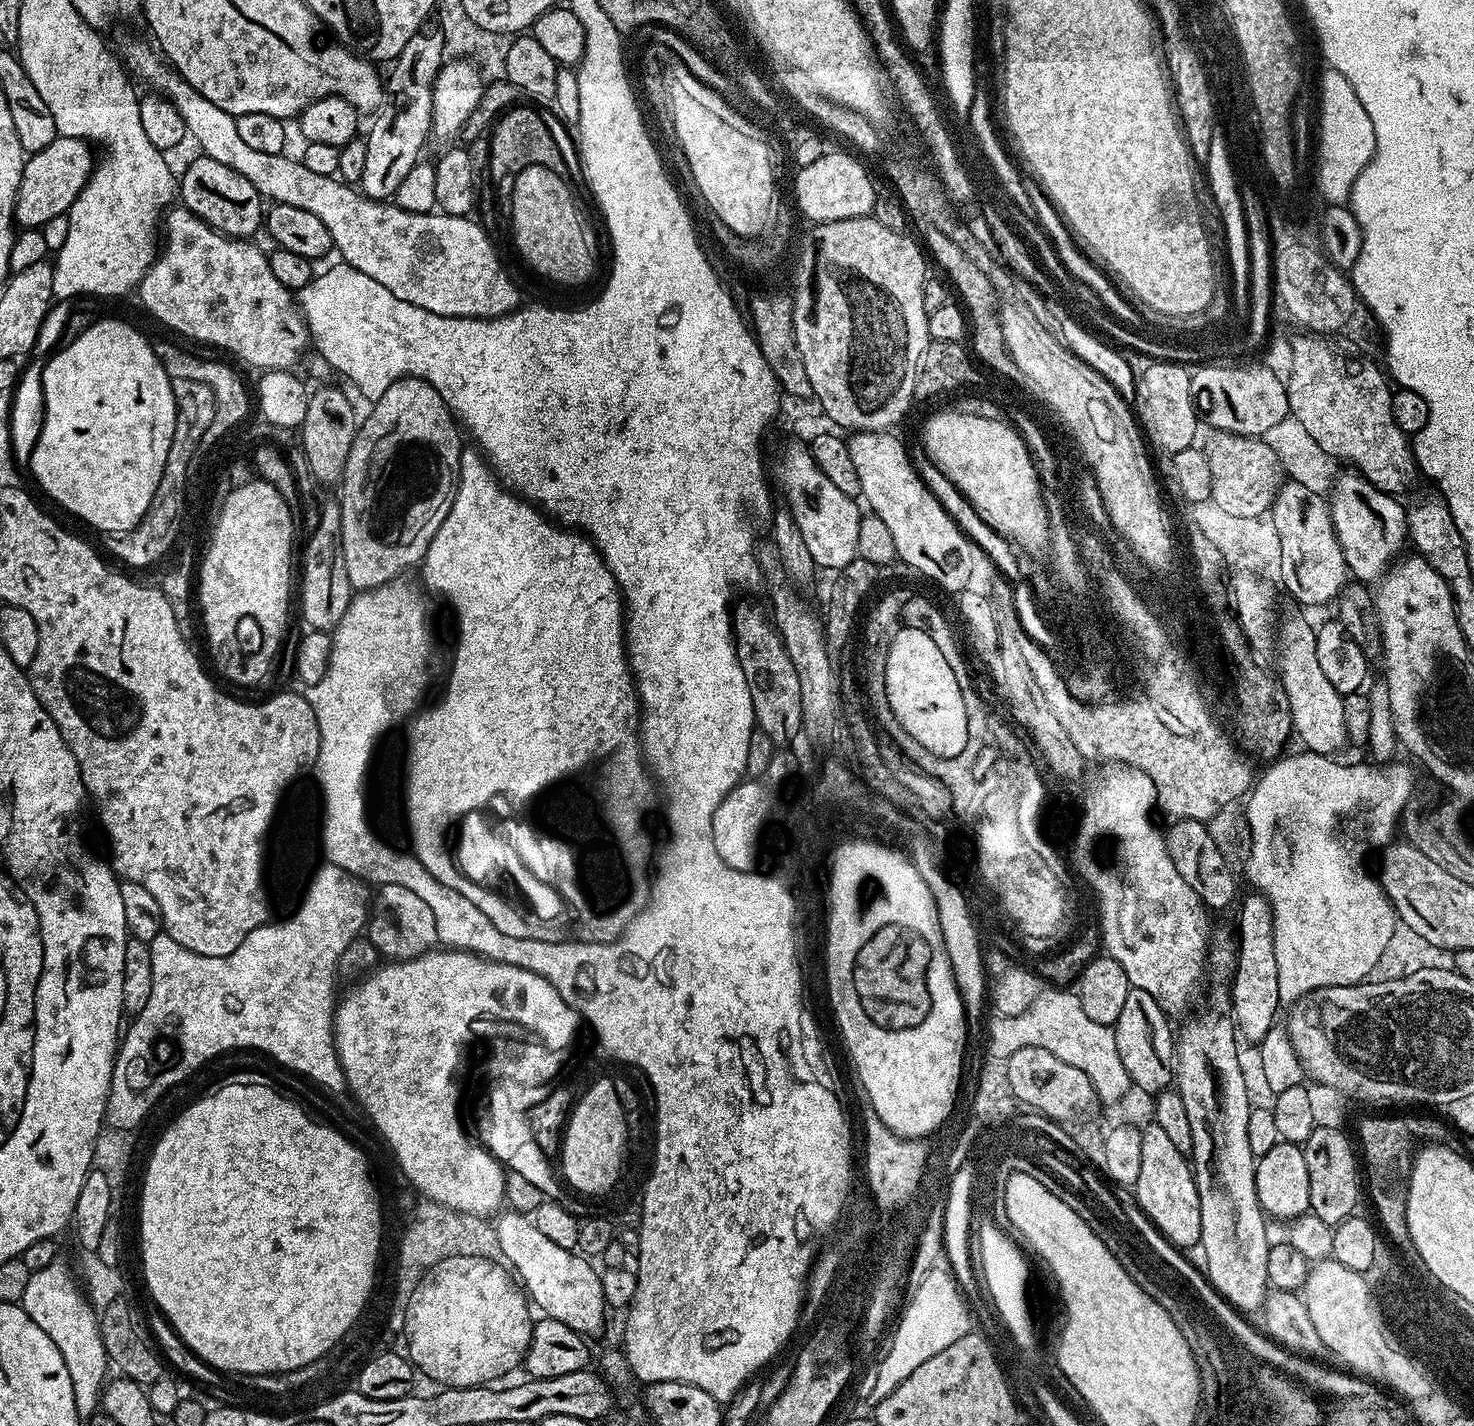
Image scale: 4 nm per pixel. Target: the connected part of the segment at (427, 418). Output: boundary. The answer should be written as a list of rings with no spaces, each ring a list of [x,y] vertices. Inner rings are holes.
[[[406,376],[391,383],[387,387],[386,393],[382,398],[375,401],[371,415],[367,421],[357,427],[354,442],[351,444],[351,452],[346,458],[344,475],[338,481],[340,497],[340,525],[342,526],[342,558],[346,558],[346,574],[350,578],[350,584],[355,591],[374,589],[380,585],[388,584],[389,581],[401,575],[402,570],[413,565],[419,565],[429,548],[434,534],[442,526],[450,508],[453,506],[454,498],[457,496],[457,488],[460,485],[461,476],[461,454],[464,445],[460,442],[459,425],[456,423],[452,412],[445,406],[441,395],[425,380],[418,379],[416,376]]]

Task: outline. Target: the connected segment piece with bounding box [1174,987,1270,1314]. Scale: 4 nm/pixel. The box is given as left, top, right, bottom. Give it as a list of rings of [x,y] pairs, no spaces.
[[[1227,987],[1216,988],[1212,992],[1212,1001],[1208,1004],[1208,1009],[1201,1016],[1196,1016],[1193,1020],[1185,1019],[1183,1021],[1184,1029],[1179,1029],[1178,1039],[1174,1044],[1174,1088],[1180,1093],[1182,1103],[1186,1105],[1186,1115],[1190,1118],[1190,1134],[1192,1135],[1192,1154],[1190,1163],[1192,1165],[1192,1175],[1196,1178],[1196,1189],[1198,1190],[1198,1202],[1200,1203],[1200,1217],[1202,1218],[1202,1230],[1200,1231],[1199,1251],[1204,1251],[1203,1271],[1208,1277],[1208,1283],[1232,1305],[1233,1308],[1244,1314],[1252,1314],[1255,1310],[1263,1309],[1264,1297],[1270,1291],[1268,1275],[1266,1274],[1266,1254],[1270,1247],[1270,1239],[1268,1240],[1268,1228],[1264,1225],[1266,1221],[1266,1213],[1260,1207],[1258,1202],[1258,1194],[1256,1193],[1256,1161],[1257,1157],[1253,1156],[1250,1150],[1250,1141],[1246,1134],[1246,1126],[1250,1123],[1250,1110],[1253,1105],[1248,1101],[1248,1084],[1244,1081],[1244,1068],[1240,1065],[1240,1052],[1236,1049],[1236,1040],[1238,1041],[1238,1033],[1236,1030],[1236,1021],[1230,1011],[1230,992]]]

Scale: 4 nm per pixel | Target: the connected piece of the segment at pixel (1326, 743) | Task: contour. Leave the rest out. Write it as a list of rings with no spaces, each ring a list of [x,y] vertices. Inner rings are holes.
[[[1288,616],[1279,621],[1278,624],[1278,648],[1280,644],[1280,670],[1278,676],[1285,688],[1286,696],[1289,698],[1290,710],[1293,716],[1295,735],[1305,743],[1309,751],[1335,755],[1344,744],[1347,745],[1348,734],[1346,730],[1346,714],[1344,713],[1344,697],[1326,679],[1326,673],[1318,662],[1318,650],[1316,649],[1316,628],[1308,625],[1300,616]]]

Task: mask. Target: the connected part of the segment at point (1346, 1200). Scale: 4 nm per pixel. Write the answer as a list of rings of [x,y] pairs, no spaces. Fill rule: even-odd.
[[[1318,1126],[1302,1146],[1306,1158],[1306,1170],[1310,1173],[1310,1212],[1331,1226],[1341,1224],[1344,1219],[1353,1215],[1357,1211],[1356,1203],[1360,1200],[1360,1192],[1362,1196],[1362,1172],[1358,1167],[1358,1152],[1353,1141],[1348,1141],[1342,1133],[1340,1128]]]

